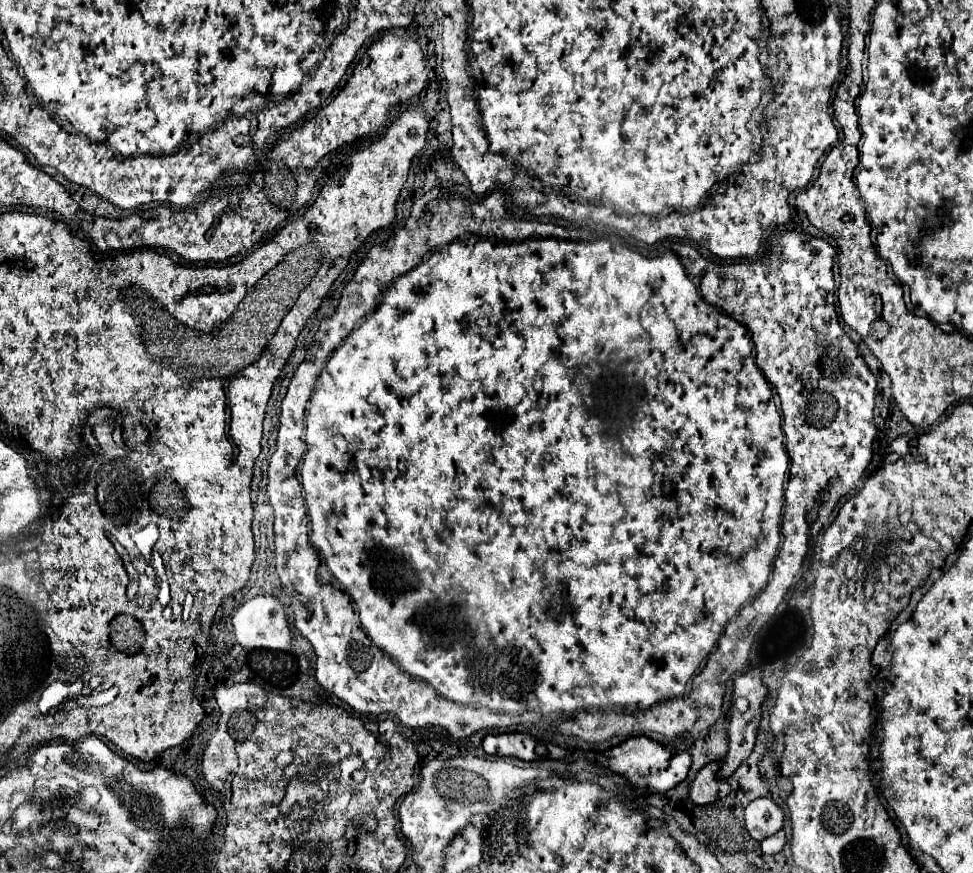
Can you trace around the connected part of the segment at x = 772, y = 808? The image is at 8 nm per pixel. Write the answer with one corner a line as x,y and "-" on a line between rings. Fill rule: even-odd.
758,797
744,809
746,817
746,829
752,839
764,841
772,833
782,829
784,823
784,811
770,799
770,797

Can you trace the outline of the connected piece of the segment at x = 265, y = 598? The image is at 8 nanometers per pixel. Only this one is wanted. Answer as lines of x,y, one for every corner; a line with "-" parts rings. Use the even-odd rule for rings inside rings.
258,595
240,605
234,613
232,623
236,641
244,649
288,651
292,647
286,609
272,595

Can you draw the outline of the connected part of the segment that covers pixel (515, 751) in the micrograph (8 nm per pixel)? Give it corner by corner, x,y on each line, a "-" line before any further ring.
502,733
484,737
484,751
488,755
512,755
522,761
534,761
534,747
536,739
528,733

